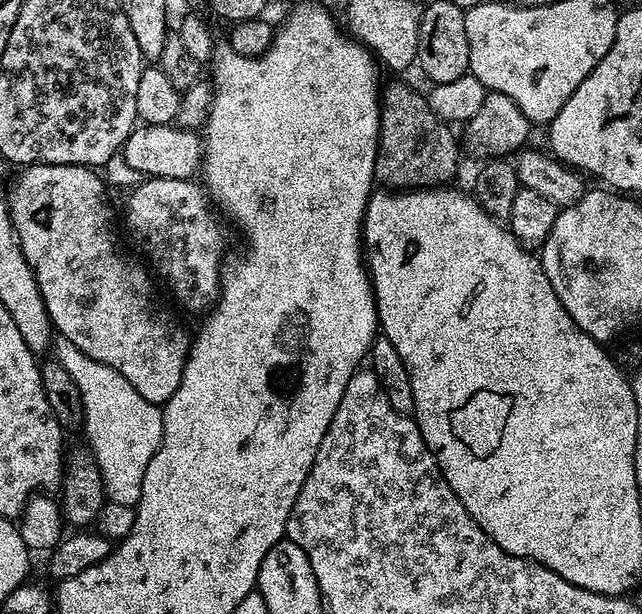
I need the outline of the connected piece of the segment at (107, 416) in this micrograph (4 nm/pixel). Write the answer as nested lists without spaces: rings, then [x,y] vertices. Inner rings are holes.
[[[63,338],[57,339],[54,344],[54,356],[64,367],[66,374],[70,374],[70,378],[74,378],[74,386],[78,386],[80,391],[84,407],[82,432],[88,435],[86,444],[91,448],[92,456],[98,462],[98,470],[104,479],[107,499],[114,504],[134,506],[140,501],[142,478],[146,478],[146,466],[150,466],[150,458],[154,458],[154,454],[162,442],[164,413],[161,405],[146,402],[146,398],[142,398],[142,394],[138,394],[138,390],[134,390],[134,386],[130,386],[130,382],[126,382],[126,378],[122,374],[118,374],[118,370],[82,354],[82,350],[78,350],[78,346],[74,346],[74,342]]]

